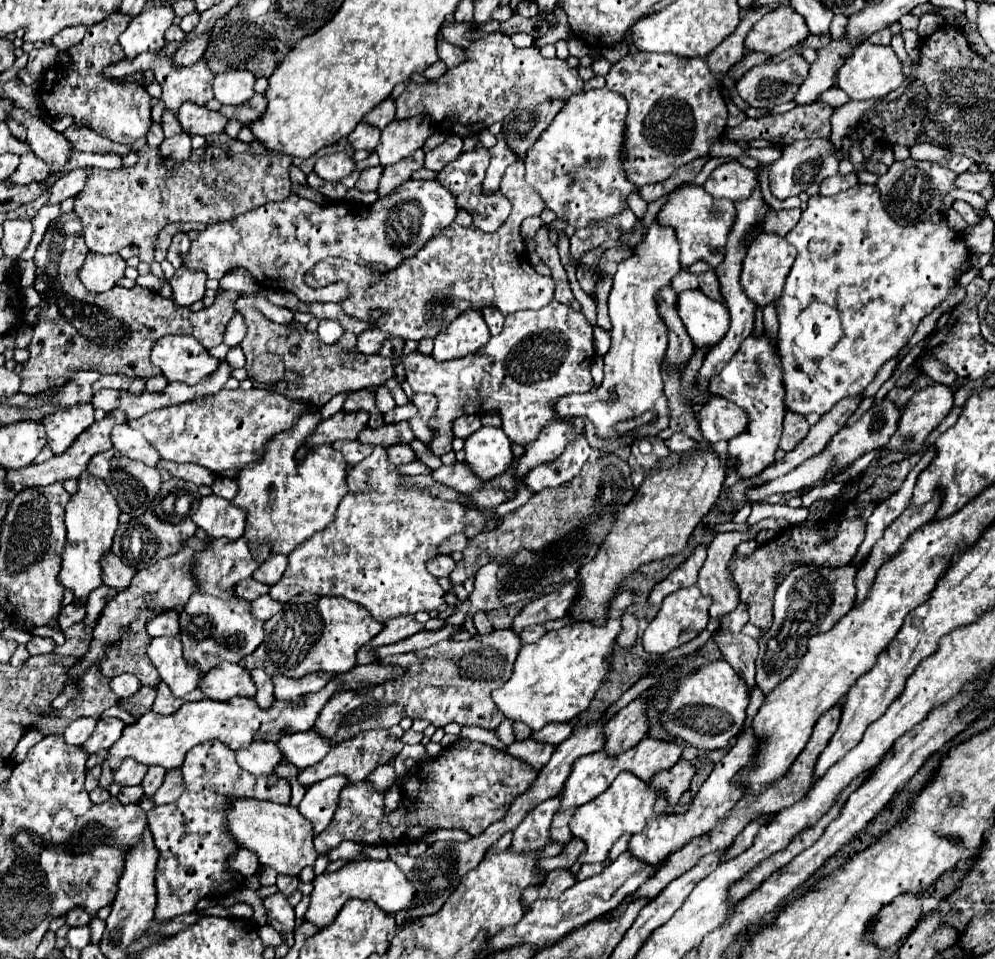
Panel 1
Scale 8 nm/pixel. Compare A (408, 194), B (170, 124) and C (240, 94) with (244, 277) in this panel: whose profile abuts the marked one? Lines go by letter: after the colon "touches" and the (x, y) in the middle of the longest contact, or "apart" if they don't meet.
A: touches (247, 271)
B: apart
C: apart

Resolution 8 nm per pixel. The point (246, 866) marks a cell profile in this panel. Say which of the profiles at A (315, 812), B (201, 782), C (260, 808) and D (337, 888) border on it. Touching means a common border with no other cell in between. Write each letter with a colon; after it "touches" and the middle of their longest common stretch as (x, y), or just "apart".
A: apart
B: touches (229, 858)
C: touches (253, 853)
D: apart

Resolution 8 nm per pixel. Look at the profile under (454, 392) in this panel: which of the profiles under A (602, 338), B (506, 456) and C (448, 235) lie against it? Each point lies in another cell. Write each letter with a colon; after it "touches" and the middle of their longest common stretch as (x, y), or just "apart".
A: touches (593, 341)
B: touches (505, 434)
C: touches (529, 309)

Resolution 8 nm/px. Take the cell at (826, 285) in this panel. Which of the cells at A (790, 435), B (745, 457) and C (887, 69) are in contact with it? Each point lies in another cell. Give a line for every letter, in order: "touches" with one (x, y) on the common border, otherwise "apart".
A: touches (798, 413)
B: touches (782, 374)
C: apart

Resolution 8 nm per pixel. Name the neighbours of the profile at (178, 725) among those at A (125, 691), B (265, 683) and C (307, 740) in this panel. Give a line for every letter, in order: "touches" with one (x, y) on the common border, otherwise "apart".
A: apart
B: touches (259, 705)
C: touches (293, 732)

